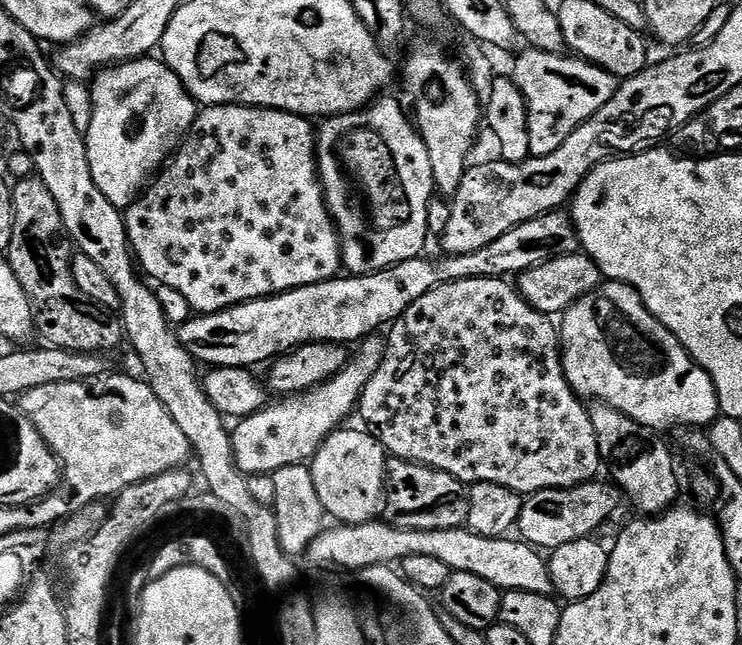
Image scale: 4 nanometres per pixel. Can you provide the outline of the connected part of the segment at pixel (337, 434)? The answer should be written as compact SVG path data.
M341 427L331 432L326 439L320 443L320 449L310 461L314 490L318 490L318 498L322 502L325 513L333 516L333 521L342 524L365 524L368 520L375 520L382 512L382 473L386 463L386 453L383 446L374 439L366 430L359 427Z

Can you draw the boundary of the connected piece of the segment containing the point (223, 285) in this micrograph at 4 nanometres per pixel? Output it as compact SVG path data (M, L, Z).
M209 104L201 107L197 111L192 128L181 140L180 147L172 153L167 163L159 169L155 179L141 191L123 213L128 247L135 263L139 267L140 264L144 267L143 275L153 276L156 284L165 284L170 286L170 290L178 290L178 294L186 298L186 302L196 314L221 312L234 307L235 304L244 304L248 300L261 300L263 296L277 296L280 292L289 292L302 286L337 279L342 272L340 238L328 211L321 181L319 179L316 181L318 157L316 132L312 124L311 119L295 116L293 112L280 112L276 108L251 108L245 104Z

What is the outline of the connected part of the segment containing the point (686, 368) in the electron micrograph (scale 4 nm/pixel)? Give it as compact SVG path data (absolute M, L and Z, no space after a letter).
M617 280L601 282L592 292L583 296L578 302L574 302L558 320L558 331L560 333L560 350L564 361L564 376L568 379L568 385L577 396L588 402L599 402L617 408L622 414L634 418L642 426L653 430L660 428L684 428L683 430L700 430L712 423L717 416L721 415L720 403L714 390L714 382L710 382L710 374L702 370L702 366L693 360L691 354L678 342L678 338L656 316L650 314L650 310L642 302L642 298L632 289L629 284L619 284Z

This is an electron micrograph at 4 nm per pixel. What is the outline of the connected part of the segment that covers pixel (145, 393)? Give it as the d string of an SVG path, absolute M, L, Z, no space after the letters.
M109 371L94 380L78 382L58 382L50 386L31 388L19 397L18 407L38 430L38 434L54 453L62 469L63 487L68 487L76 504L88 504L91 500L115 497L126 486L134 486L160 473L184 468L190 460L190 449L186 434L178 427L178 422L170 418L166 406L158 402L154 390L143 379L119 376Z

